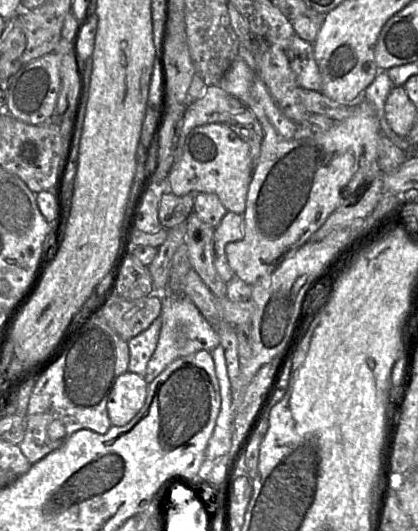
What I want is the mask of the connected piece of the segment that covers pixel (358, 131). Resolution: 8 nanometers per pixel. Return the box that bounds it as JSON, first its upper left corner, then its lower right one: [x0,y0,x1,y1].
[218,57,380,286]

